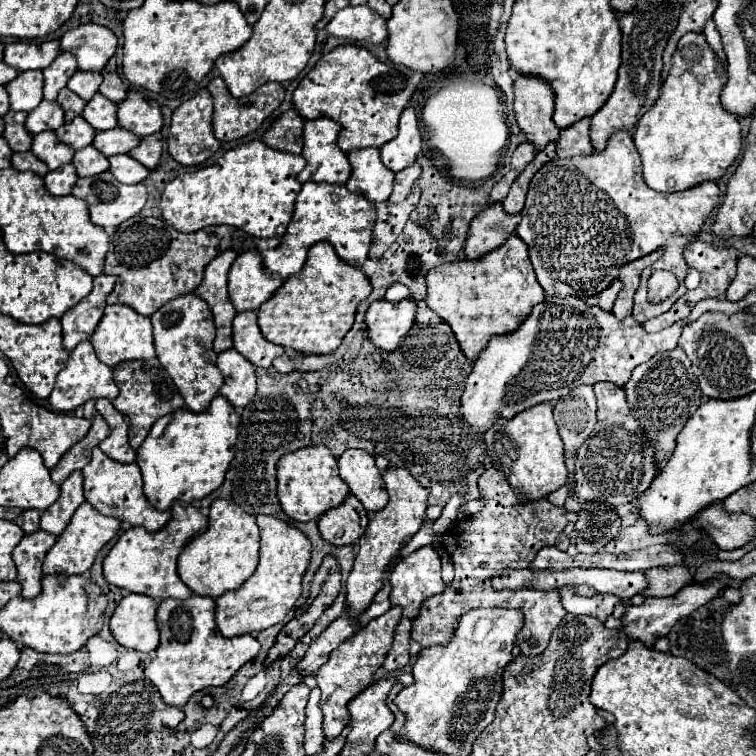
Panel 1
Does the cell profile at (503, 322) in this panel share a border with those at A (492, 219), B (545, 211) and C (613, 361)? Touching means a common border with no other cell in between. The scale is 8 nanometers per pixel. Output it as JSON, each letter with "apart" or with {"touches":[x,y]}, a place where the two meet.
{"A":{"touches":[491,250]},"B":{"touches":[531,263]},"C":{"touches":[509,331]}}

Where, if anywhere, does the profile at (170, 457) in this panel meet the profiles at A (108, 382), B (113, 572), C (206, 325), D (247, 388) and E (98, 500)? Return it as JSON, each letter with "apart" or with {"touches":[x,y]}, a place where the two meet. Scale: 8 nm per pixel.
{"A":"apart","B":{"touches":[176,501]},"C":{"touches":[204,409]},"D":{"touches":[227,400]},"E":{"touches":[143,490]}}

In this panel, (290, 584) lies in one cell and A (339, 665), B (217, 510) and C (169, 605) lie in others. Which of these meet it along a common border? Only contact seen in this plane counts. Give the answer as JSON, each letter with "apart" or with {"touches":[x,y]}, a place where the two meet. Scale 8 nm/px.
{"A":"apart","B":{"touches":[256,565]},"C":{"touches":[219,630]}}

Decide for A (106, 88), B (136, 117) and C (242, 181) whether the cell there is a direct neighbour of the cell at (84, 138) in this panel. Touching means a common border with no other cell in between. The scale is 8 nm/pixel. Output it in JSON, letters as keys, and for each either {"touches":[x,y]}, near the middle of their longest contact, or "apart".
{"A":"apart","B":"apart","C":"apart"}

